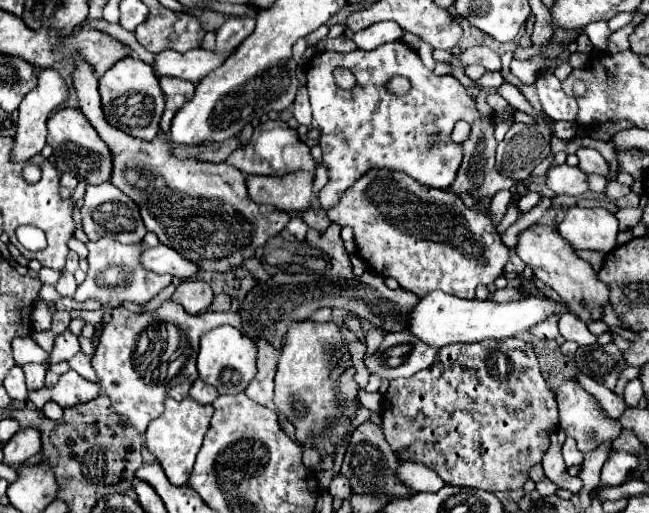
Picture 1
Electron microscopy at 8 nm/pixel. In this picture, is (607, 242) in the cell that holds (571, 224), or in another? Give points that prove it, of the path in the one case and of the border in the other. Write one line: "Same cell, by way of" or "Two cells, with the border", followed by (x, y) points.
Same cell, by way of (589, 230)

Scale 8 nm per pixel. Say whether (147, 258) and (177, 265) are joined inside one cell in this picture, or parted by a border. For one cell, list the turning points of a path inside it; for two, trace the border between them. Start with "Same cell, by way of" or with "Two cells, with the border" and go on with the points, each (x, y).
Same cell, by way of (156, 263), (177, 264)

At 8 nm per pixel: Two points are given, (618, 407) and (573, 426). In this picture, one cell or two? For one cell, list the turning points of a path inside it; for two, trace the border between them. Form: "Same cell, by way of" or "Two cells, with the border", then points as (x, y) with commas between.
Two cells, with the border (577, 380), (582, 388), (585, 388), (599, 400), (604, 412), (610, 418), (614, 418), (614, 420), (619, 419)

